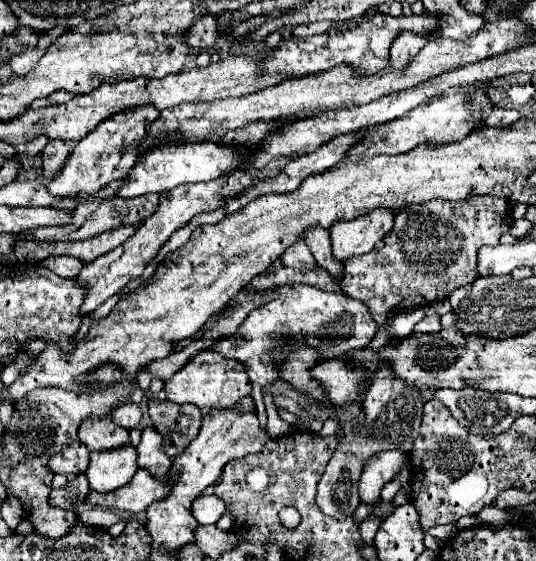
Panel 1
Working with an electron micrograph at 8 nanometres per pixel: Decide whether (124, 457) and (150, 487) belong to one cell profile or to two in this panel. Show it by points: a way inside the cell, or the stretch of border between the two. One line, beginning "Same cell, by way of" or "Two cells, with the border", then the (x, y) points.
Two cells, with the border (91, 490), (96, 492), (113, 492), (116, 488), (129, 484), (139, 469)

